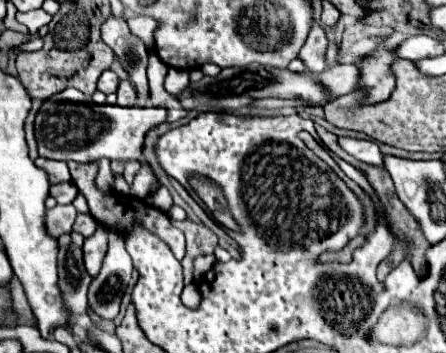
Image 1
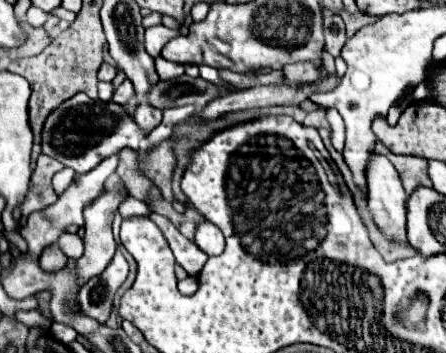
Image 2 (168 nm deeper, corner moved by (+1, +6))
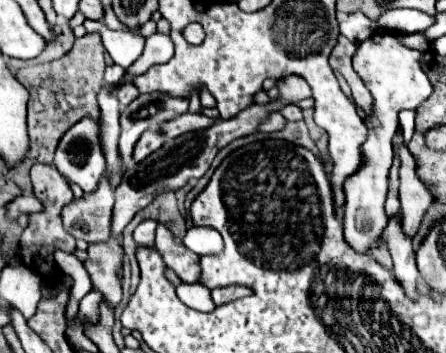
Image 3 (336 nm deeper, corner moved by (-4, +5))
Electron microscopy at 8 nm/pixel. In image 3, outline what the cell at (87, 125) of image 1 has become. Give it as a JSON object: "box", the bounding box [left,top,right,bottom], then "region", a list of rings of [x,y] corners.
{"box":[54,117,106,193],"region":[[[88,117],[78,121],[60,139],[54,165],[64,177],[80,185],[84,193],[94,193],[106,171],[106,159],[98,139],[98,123]]]}

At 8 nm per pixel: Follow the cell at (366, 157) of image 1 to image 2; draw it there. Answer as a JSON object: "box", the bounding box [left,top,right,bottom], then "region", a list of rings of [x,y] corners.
{"box":[367,154,407,242],"region":[[[377,154],[371,156],[371,164],[367,164],[367,196],[369,196],[369,208],[375,218],[375,224],[383,230],[383,234],[391,240],[405,242],[405,200],[407,194],[403,190],[401,178],[395,170],[395,166],[387,160],[387,156]]]}

